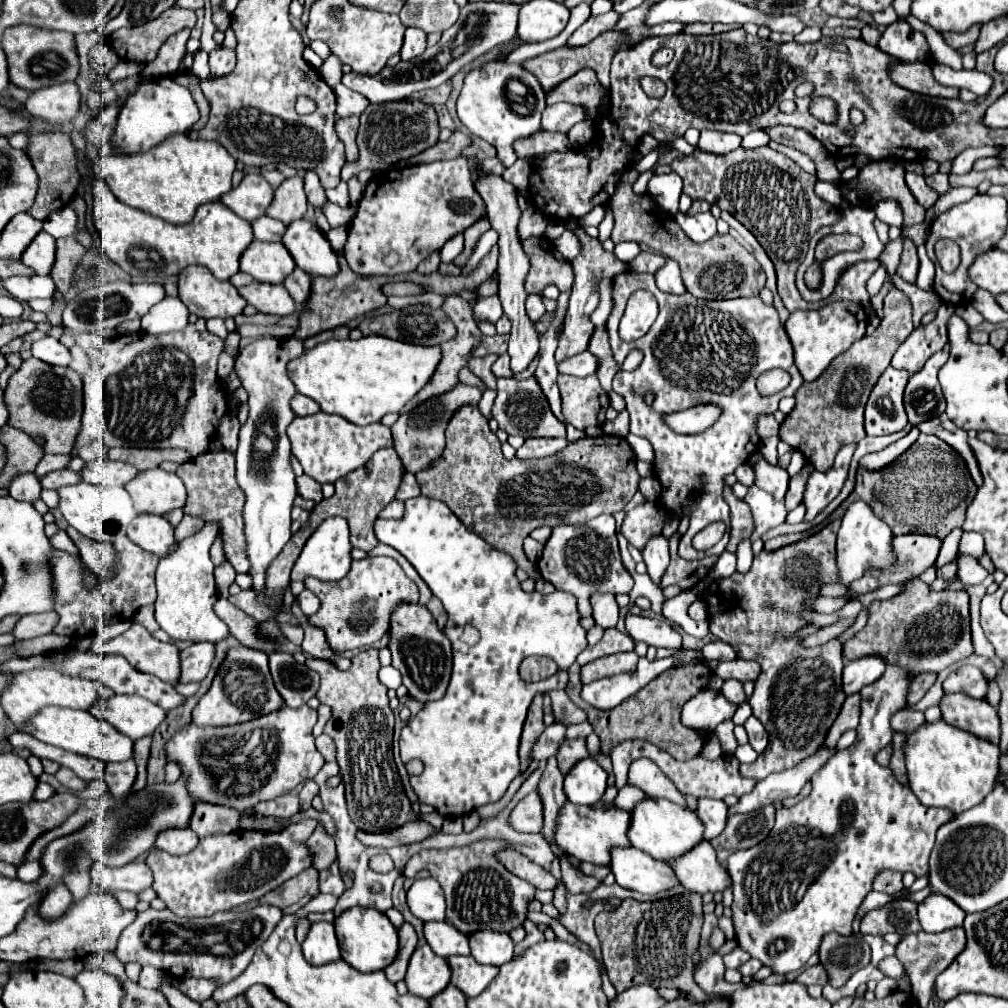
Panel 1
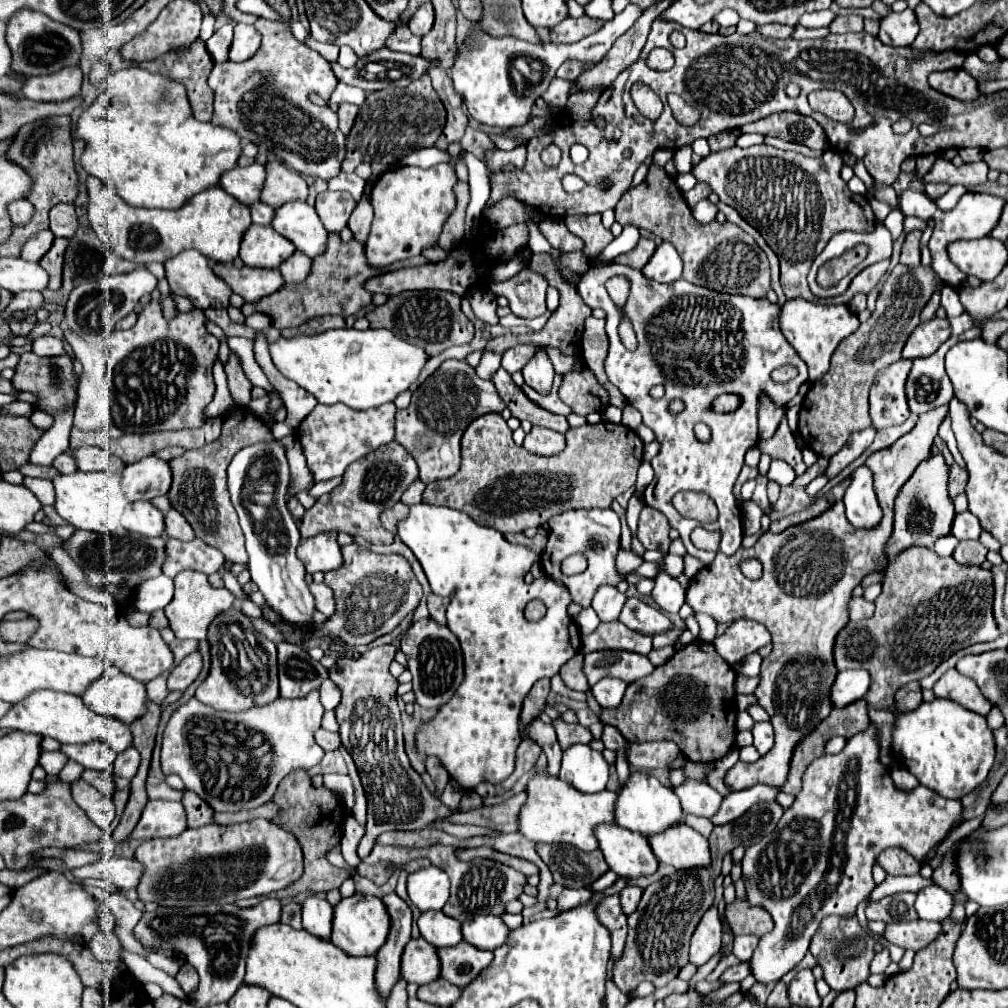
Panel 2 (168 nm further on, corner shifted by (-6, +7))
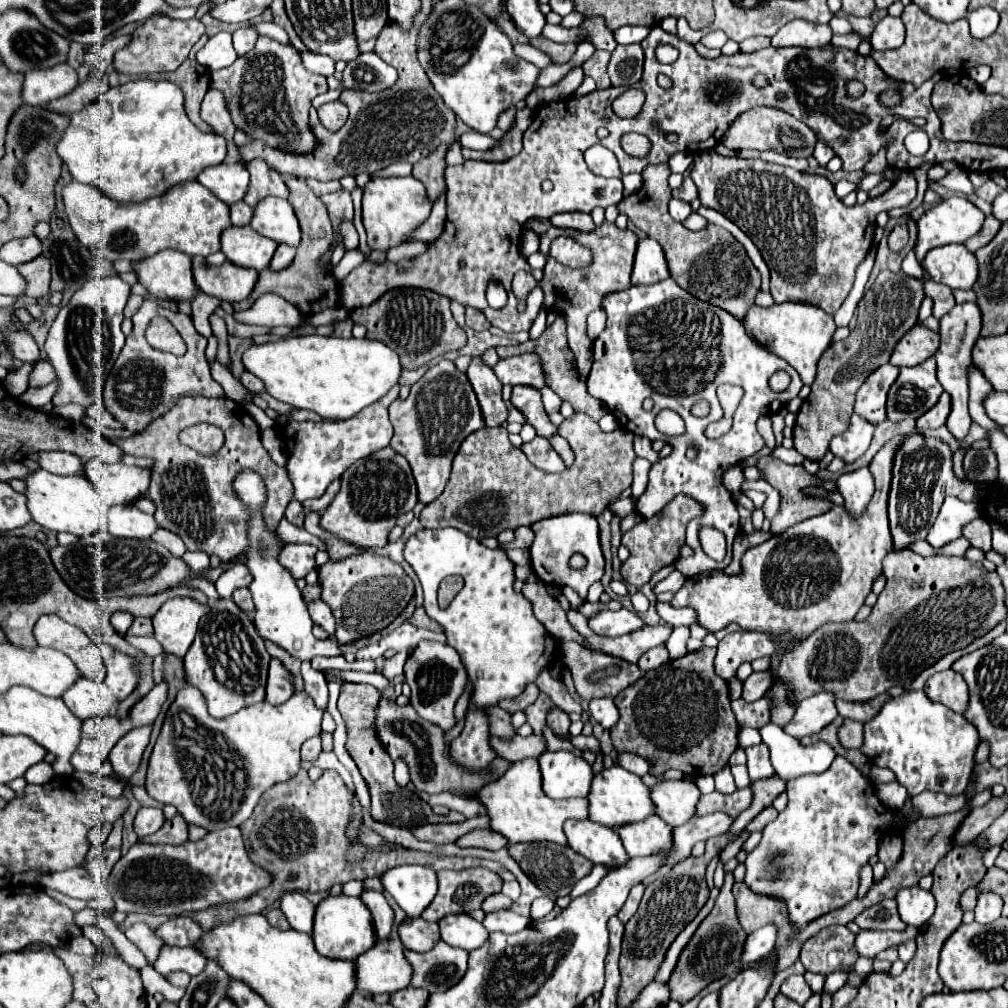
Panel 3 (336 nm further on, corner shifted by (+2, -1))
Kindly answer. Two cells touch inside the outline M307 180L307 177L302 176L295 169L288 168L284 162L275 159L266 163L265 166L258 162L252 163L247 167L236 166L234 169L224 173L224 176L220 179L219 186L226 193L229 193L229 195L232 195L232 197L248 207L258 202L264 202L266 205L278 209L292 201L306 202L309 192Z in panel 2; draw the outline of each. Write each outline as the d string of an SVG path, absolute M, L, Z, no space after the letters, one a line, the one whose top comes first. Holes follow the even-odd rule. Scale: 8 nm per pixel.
M279 159L266 163L265 168L267 174L260 196L261 202L278 209L292 201L307 201L309 192L307 177L295 169L288 168Z
M255 162L247 167L236 166L224 173L219 186L240 203L251 207L261 202L260 196L266 181L266 168Z

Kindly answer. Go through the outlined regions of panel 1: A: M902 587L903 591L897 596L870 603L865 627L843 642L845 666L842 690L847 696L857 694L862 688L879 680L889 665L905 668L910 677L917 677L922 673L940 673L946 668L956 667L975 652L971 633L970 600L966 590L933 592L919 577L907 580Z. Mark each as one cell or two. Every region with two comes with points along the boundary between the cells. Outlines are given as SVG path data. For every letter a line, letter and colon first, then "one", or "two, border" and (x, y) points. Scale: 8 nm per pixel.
A: two, border (845, 664), (862, 656), (878, 655), (887, 666)

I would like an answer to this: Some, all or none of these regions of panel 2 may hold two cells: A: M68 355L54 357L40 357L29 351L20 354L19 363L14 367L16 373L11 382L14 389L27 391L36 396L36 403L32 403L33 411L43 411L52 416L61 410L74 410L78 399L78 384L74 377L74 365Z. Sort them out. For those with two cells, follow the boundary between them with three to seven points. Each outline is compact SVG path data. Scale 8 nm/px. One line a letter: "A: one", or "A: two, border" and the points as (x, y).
A: one

